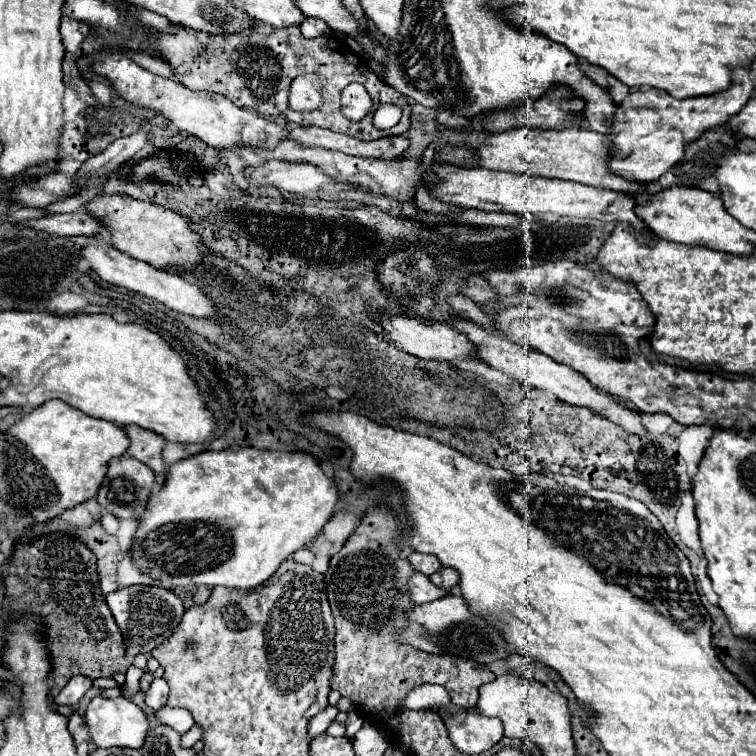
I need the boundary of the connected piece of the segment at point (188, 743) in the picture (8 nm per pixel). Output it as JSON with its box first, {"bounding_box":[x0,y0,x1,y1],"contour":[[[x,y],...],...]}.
{"bounding_box":[182,726,204,748],"contour":[[[192,726],[192,728],[182,736],[182,746],[184,746],[184,748],[192,748],[198,740],[202,740],[202,734],[204,734],[204,732],[202,732],[198,726]]]}

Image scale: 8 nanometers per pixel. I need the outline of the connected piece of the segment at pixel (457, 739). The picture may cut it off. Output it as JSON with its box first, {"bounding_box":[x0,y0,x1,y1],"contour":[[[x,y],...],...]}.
{"bounding_box":[446,712,504,754],"contour":[[[460,712],[446,718],[446,728],[452,744],[462,754],[482,754],[504,736],[500,720],[472,712]]]}

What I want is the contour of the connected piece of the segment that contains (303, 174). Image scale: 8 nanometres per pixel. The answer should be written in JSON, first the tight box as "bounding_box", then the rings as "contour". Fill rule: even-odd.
{"bounding_box":[244,160,334,194],"contour":[[[268,160],[260,168],[246,168],[244,174],[250,178],[252,186],[274,186],[292,194],[318,194],[334,184],[334,178],[328,176],[320,166],[302,162]]]}

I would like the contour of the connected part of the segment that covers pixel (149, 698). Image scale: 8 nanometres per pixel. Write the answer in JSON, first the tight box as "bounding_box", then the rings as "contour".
{"bounding_box":[146,678,170,710],"contour":[[[164,678],[152,680],[150,690],[146,692],[146,704],[148,704],[148,708],[152,708],[152,710],[162,708],[166,704],[166,700],[168,700],[168,690],[170,688],[168,688],[168,682]]]}

